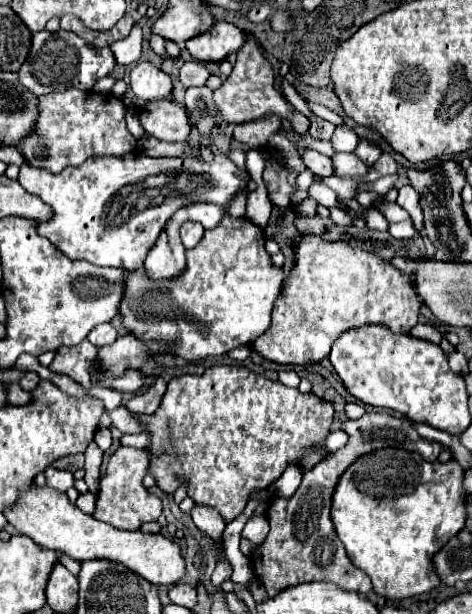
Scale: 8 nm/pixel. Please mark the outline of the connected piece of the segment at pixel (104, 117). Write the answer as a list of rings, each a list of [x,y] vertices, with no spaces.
[[[66,89],[38,97],[36,133],[18,141],[18,151],[32,167],[60,173],[70,165],[80,165],[88,157],[124,157],[136,149],[136,139],[126,129],[126,107],[112,93],[96,93],[82,89]]]

